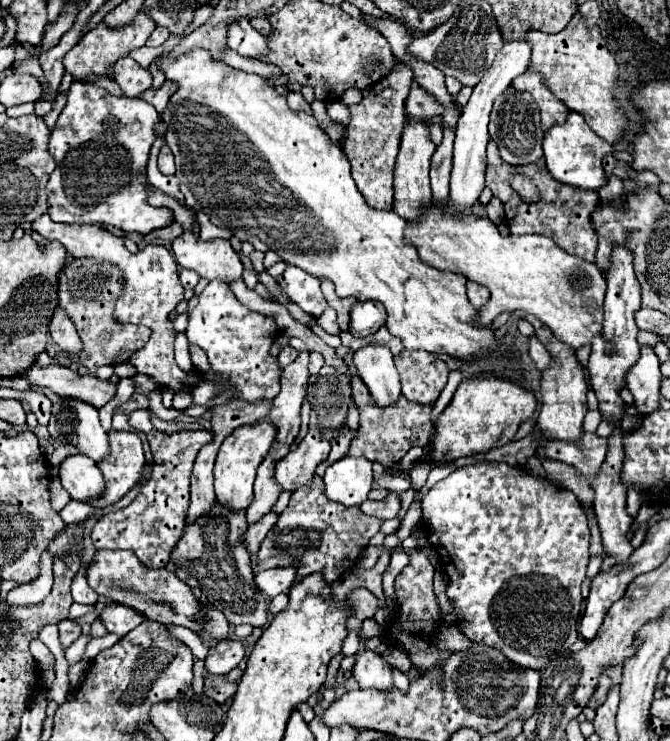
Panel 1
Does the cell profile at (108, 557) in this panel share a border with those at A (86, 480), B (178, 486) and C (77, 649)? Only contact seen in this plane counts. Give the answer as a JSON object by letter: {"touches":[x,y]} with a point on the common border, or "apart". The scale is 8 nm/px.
{"A":"apart","B":{"touches":[134,554]},"C":"apart"}

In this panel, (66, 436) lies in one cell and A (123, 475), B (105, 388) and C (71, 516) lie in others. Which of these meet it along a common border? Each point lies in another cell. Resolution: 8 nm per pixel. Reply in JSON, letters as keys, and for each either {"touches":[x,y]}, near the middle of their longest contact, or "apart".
{"A":{"touches":[109,448]},"B":{"touches":[83,401]},"C":"apart"}

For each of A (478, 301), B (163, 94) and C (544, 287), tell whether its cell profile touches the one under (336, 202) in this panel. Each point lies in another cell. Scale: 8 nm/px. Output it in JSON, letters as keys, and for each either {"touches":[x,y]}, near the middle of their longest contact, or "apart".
{"A":{"touches":[468,297]},"B":{"touches":[170,95]},"C":{"touches":[425,262]}}

